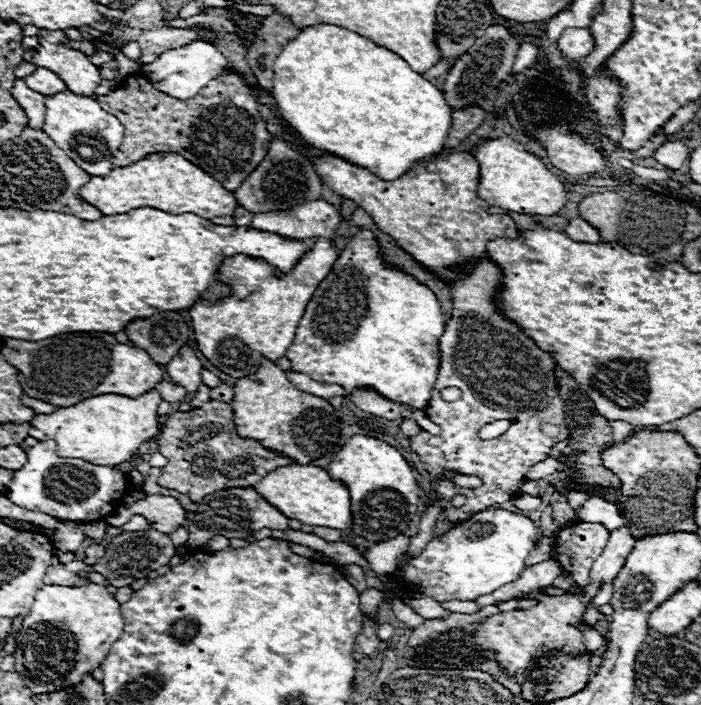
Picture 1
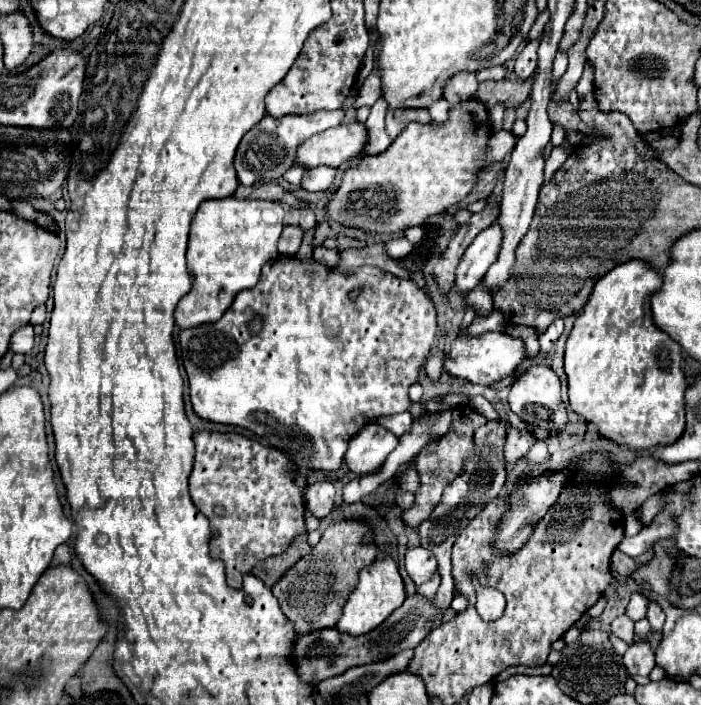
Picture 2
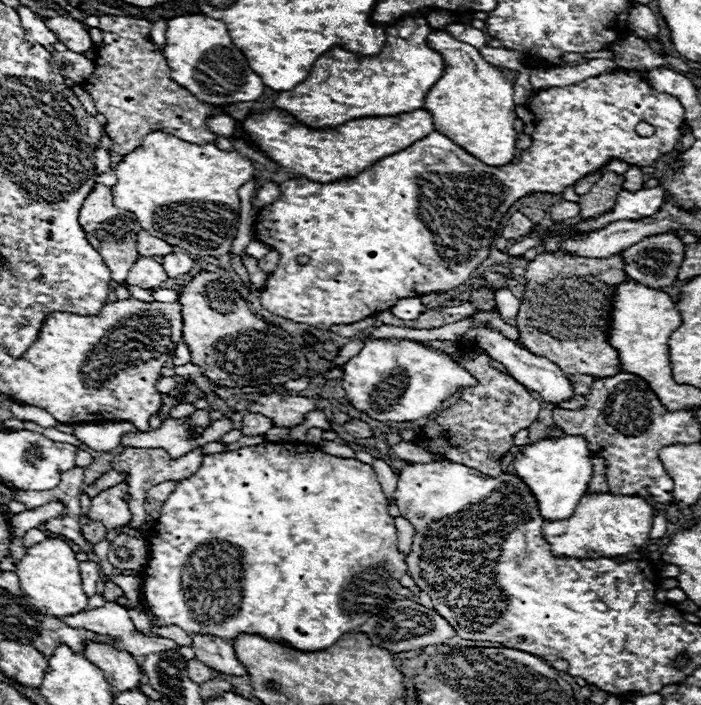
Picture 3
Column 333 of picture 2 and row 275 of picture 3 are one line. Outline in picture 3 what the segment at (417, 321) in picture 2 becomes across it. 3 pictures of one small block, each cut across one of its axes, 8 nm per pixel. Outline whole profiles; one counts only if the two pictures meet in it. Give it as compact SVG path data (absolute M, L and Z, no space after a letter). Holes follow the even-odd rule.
M618 70L618 72L606 72L606 74L600 74L600 76L592 76L592 78L586 78L574 86L564 86L564 88L546 88L546 90L536 90L530 98L528 98L528 108L534 116L534 132L532 132L532 146L528 150L522 150L518 160L516 162L510 162L506 166L486 166L484 162L480 162L478 158L474 158L472 154L468 154L466 150L462 150L460 146L456 146L452 140L448 140L444 134L440 132L432 132L428 134L428 138L422 138L420 142L414 142L412 146L408 146L406 150L400 150L398 154L392 154L392 156L386 156L384 160L376 162L372 168L368 168L366 172L358 174L356 178L350 178L350 180L338 180L338 182L332 182L332 184L320 184L320 182L312 182L312 180L306 180L306 178L294 178L294 180L286 180L280 184L282 188L282 194L276 202L264 206L256 220L254 220L254 230L256 230L256 238L264 244L268 244L270 248L276 248L280 252L280 262L278 262L278 268L268 274L268 280L266 280L266 288L264 292L260 292L260 302L266 310L270 310L272 314L276 316L282 316L282 318L288 318L288 320L294 320L294 322L300 322L300 324L308 324L308 326L314 326L318 330L330 330L332 324L354 324L354 322L360 322L368 316L374 316L378 312L384 312L388 308L392 308L400 298L412 298L412 296L422 296L422 294L430 294L430 292L450 292L454 288L458 288L460 284L464 284L472 272L476 270L476 266L480 266L488 254L490 254L490 246L492 246L492 240L490 236L496 236L500 232L500 224L502 224L502 218L504 214L510 210L510 206L528 196L528 194L538 194L538 192L546 192L546 194L562 194L568 186L574 186L580 178L584 178L584 174L592 174L596 170L600 170L602 166L606 166L610 160L622 160L626 164L632 164L632 166L652 166L656 160L660 160L662 156L670 154L676 144L680 142L682 138L682 126L684 126L684 108L682 104L670 96L670 94L662 94L662 92L656 92L644 72L640 70ZM638 122L648 122L654 126L654 134L652 136L638 136L636 134L636 124ZM300 256L308 256L310 262L308 264L298 264L298 258ZM456 260L456 270L450 270L448 266L444 266L446 262L452 262ZM430 266L440 266L448 272L430 272Z

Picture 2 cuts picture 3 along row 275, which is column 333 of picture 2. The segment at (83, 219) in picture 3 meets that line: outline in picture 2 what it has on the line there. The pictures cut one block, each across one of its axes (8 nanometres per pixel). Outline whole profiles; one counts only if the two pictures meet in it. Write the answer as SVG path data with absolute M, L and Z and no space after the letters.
M338 108L334 112L328 110L318 110L312 112L310 116L282 116L282 120L274 120L274 116L264 116L240 142L238 150L236 150L236 158L234 158L234 166L238 172L238 180L244 186L252 186L262 182L272 182L284 176L284 172L288 172L294 166L294 156L298 150L298 144L302 144L304 140L308 140L310 136L324 132L328 128L334 128L338 124L342 124L346 116L344 108Z

